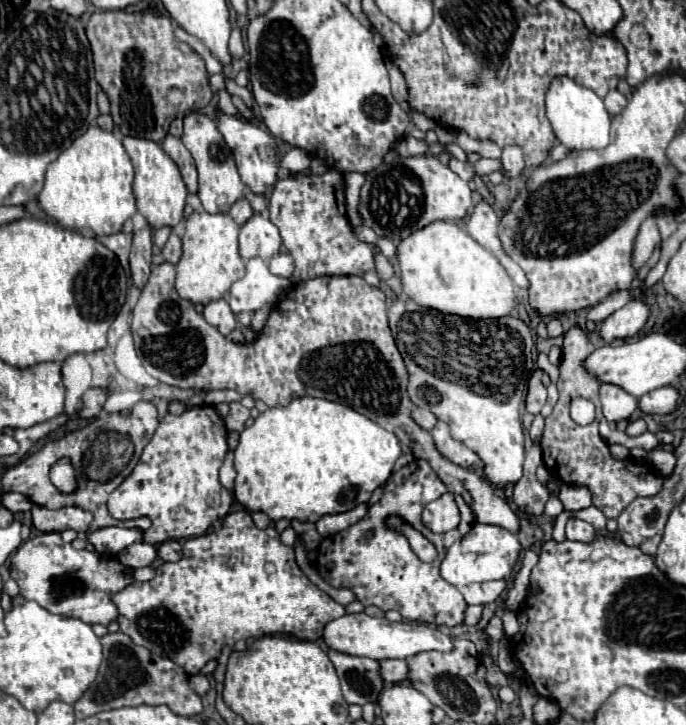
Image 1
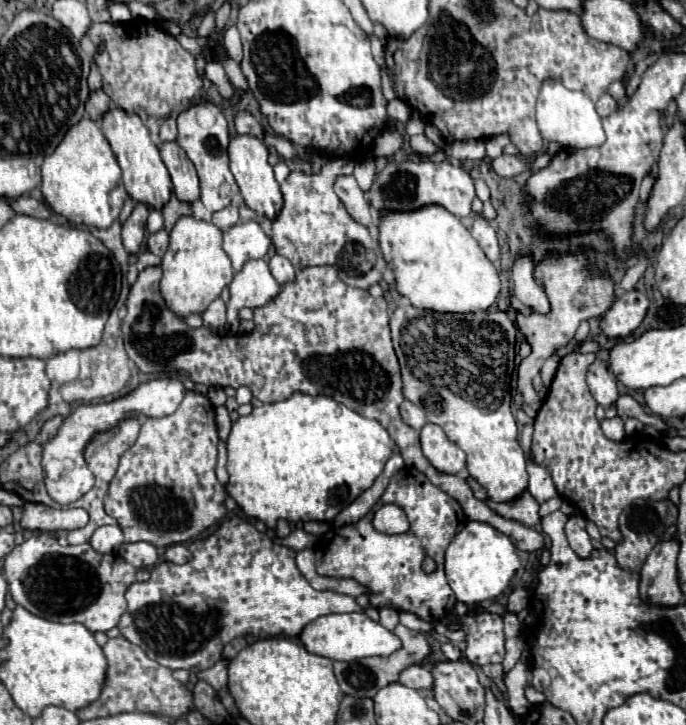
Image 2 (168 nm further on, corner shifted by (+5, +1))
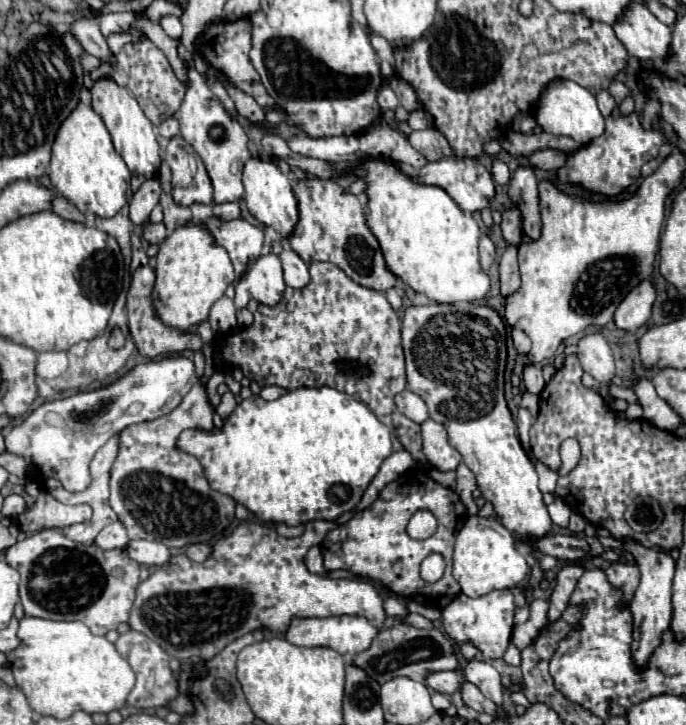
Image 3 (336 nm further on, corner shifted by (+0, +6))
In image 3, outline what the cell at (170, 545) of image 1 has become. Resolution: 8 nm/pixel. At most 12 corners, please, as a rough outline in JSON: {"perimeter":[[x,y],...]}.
{"perimeter":[[189,545],[185,555],[191,561],[205,561],[211,545]]}

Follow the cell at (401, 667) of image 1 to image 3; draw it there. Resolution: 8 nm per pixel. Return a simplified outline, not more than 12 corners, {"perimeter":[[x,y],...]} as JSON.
{"perimeter":[[457,671],[431,673],[427,687],[453,695],[459,689]]}

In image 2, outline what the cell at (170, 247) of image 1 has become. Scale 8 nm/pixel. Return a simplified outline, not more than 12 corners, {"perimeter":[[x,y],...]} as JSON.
{"perimeter":[[166,230],[150,234],[148,250],[164,256],[170,244]]}

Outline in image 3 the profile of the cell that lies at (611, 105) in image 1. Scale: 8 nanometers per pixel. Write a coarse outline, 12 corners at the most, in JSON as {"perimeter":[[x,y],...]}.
{"perimeter":[[609,91],[597,95],[599,111],[609,117],[615,111],[615,99]]}

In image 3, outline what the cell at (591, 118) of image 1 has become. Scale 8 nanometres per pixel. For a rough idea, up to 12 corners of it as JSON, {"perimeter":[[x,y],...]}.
{"perimeter":[[553,79],[535,119],[551,135],[587,145],[605,131],[595,95]]}

